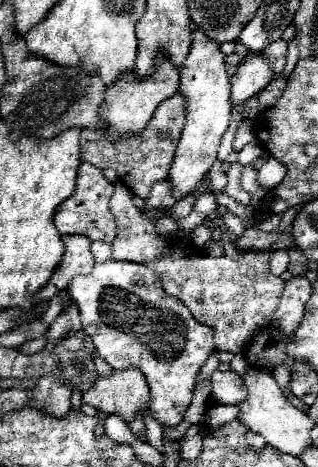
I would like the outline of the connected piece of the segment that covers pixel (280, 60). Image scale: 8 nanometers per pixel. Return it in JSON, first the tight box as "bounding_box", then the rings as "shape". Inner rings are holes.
{"bounding_box":[262,39,286,79],"shape":[[[278,39],[276,43],[270,43],[262,51],[262,57],[268,61],[268,65],[272,65],[272,79],[276,79],[278,75],[282,75],[282,69],[286,63],[286,43],[282,39]]]}

